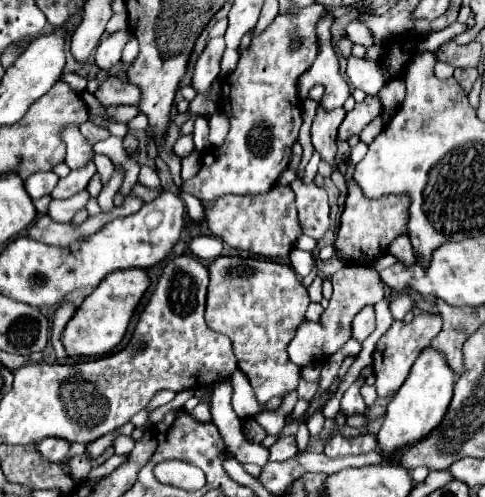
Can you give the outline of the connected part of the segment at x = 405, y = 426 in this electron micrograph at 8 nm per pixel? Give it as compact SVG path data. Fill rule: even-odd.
M433 346L425 348L415 360L409 378L405 380L405 384L399 388L399 392L391 398L387 406L387 414L381 432L377 436L381 450L385 454L391 454L401 446L421 440L421 436L427 436L427 432L437 428L439 420L443 420L443 414L449 408L453 396L453 384L455 384L455 372L449 368L445 356Z

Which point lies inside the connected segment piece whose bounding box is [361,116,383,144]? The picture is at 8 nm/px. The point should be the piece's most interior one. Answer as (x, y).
(376, 126)

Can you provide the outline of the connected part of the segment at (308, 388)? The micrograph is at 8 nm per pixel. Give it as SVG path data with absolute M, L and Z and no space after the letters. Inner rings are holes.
M301 378L301 380L299 380L299 388L297 388L297 394L299 394L299 398L303 398L303 400L311 402L311 398L315 396L318 389L319 385L315 382L309 382L309 380Z

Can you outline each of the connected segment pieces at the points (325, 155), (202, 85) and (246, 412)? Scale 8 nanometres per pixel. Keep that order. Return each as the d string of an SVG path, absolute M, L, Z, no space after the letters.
M321 104L317 106L315 120L311 126L311 142L315 150L321 154L323 160L335 164L335 154L337 154L337 128L345 118L343 108L335 110L325 110Z
M223 36L211 38L207 42L203 54L199 56L195 64L195 74L193 74L193 84L191 84L197 90L197 94L207 94L211 90L213 80L219 76L219 64L221 64L223 50L225 50Z
M235 372L235 376L231 376L231 386L233 386L233 410L241 420L253 418L259 412L263 412L265 408L255 400L255 392L251 392L251 384L247 384L247 378L243 376L243 372Z

